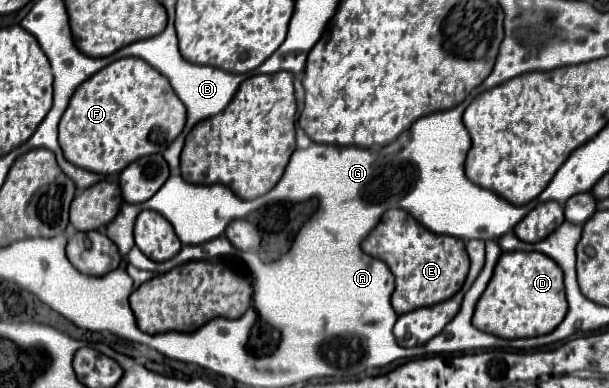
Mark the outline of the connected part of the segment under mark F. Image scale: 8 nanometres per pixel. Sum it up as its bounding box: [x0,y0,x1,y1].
[59,58,185,174]

